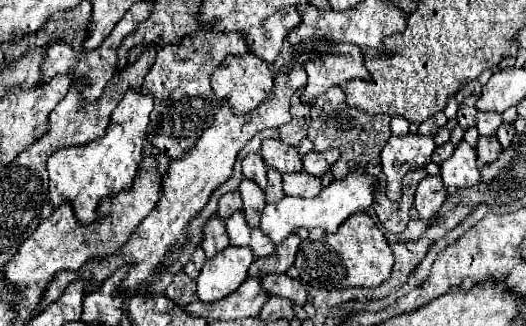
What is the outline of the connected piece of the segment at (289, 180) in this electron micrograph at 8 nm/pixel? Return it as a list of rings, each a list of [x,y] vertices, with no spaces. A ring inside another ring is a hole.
[[[306,172],[284,174],[282,186],[284,186],[286,196],[302,196],[302,198],[314,198],[322,190],[320,178],[316,178],[312,174],[306,174]]]

